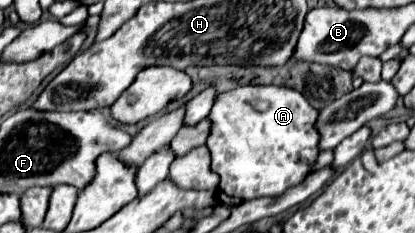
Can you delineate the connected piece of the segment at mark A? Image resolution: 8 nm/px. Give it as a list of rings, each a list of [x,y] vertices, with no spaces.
[[[246,85],[226,92],[226,96],[216,96],[208,116],[210,134],[206,146],[212,154],[212,170],[220,176],[220,186],[216,190],[218,202],[238,206],[252,198],[276,198],[288,188],[298,186],[310,174],[320,154],[320,132],[316,128],[318,114],[320,112],[312,108],[298,90],[284,86]]]

